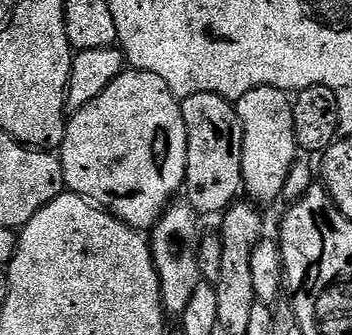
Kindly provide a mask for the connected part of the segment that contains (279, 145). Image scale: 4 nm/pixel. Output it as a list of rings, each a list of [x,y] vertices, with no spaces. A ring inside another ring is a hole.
[[[257,87],[240,97],[235,105],[243,132],[241,171],[243,187],[252,202],[279,201],[283,196],[285,179],[297,160],[294,139],[293,101],[284,90],[273,87]],[[288,97],[288,98],[287,98]]]

